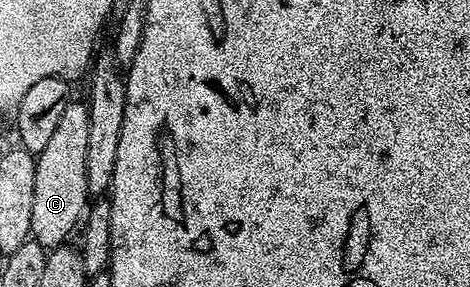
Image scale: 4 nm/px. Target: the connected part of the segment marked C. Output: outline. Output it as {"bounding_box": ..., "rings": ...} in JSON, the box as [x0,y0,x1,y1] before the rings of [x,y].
{"bounding_box":[30,103,89,250],"rings":[[[67,103],[56,131],[44,150],[37,153],[36,191],[32,193],[32,226],[30,235],[47,250],[63,247],[74,227],[87,214],[88,201],[88,120],[89,107],[85,103]]]}

